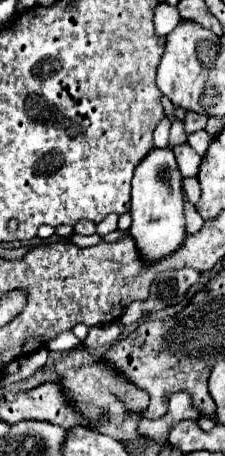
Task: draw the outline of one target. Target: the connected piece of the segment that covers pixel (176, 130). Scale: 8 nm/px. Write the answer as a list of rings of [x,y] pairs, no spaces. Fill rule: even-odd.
[[[174,120],[172,122],[172,128],[170,128],[170,138],[168,138],[168,144],[170,146],[178,146],[178,144],[184,144],[186,142],[186,134],[184,134],[184,124],[180,120]]]

